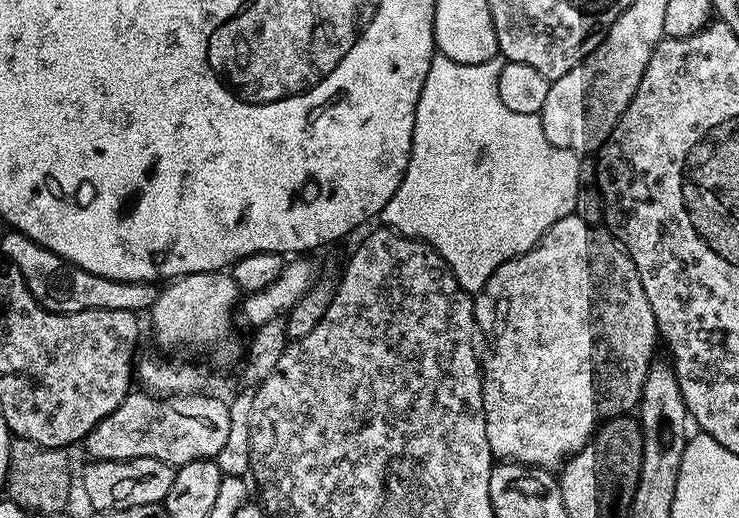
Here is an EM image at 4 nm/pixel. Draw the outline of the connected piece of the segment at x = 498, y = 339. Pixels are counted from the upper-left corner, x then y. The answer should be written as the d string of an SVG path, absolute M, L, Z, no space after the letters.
M580 214L562 218L554 222L554 226L550 226L550 230L546 230L544 237L528 252L515 256L513 260L502 262L502 266L494 270L488 282L486 296L492 300L504 300L496 312L501 328L497 330L496 337L492 340L492 353L489 354L488 360L486 356L482 364L482 402L486 414L486 438L497 461L529 464L531 468L559 469L569 456L580 450L587 440L592 438L593 432L603 421L631 413L639 405L642 386L646 382L646 374L654 359L652 351L655 350L656 344L658 348L656 319L654 310L650 310L650 302L646 302L646 290L642 290L642 282L634 262L617 244L612 233L603 227L600 228L587 224Z

